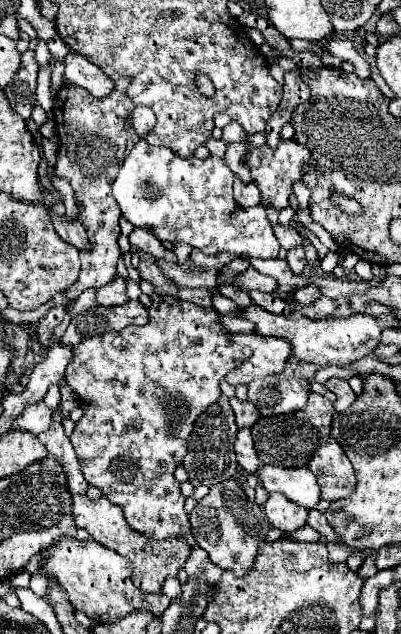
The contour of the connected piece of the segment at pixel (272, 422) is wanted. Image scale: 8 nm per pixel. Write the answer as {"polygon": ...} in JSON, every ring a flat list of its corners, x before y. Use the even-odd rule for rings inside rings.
{"polygon":[[312,392,308,398,308,404,302,410,296,410,292,414,260,418,252,426,252,438,254,438,254,446,256,446,256,452,258,452,258,458,262,460,262,464,276,464,276,466,286,466,286,468,306,466,310,462,312,454,316,452,316,448,326,444,326,440,330,438,330,420,326,422,326,428,318,426,318,424,322,424,322,420,328,414,334,414,332,402,326,400,322,394],[308,414,316,414,316,418,312,422,308,422]]}

